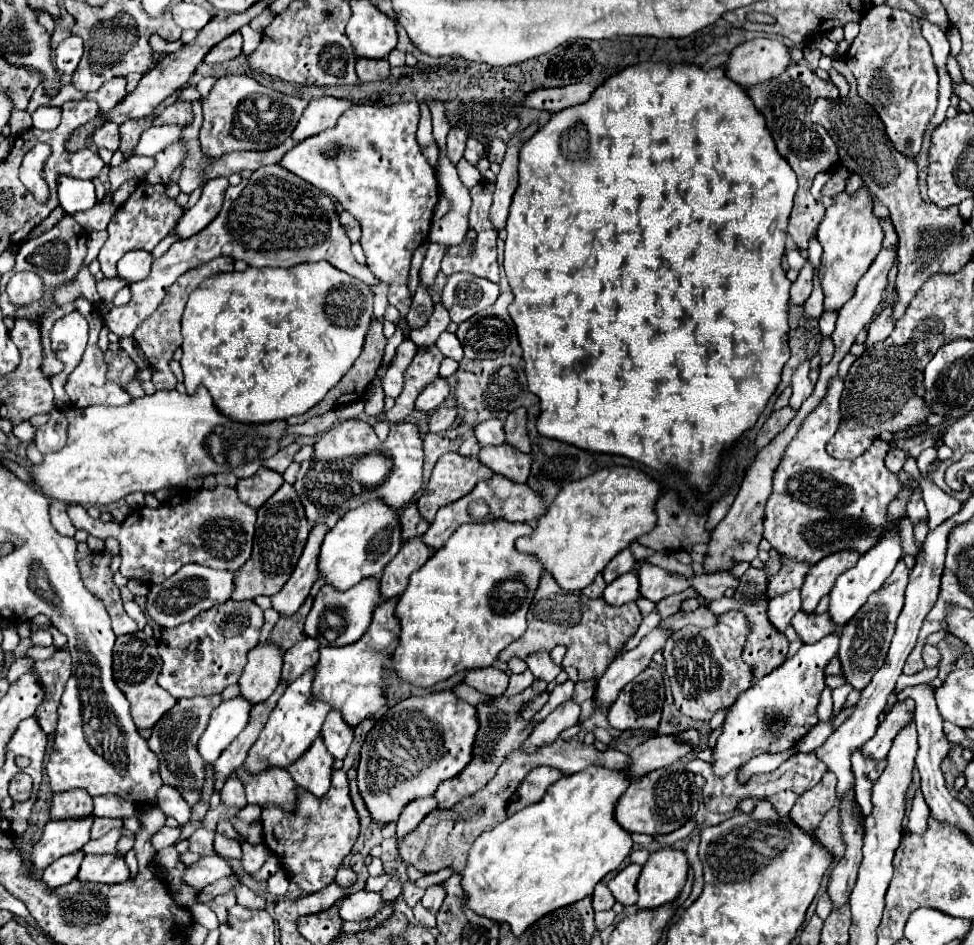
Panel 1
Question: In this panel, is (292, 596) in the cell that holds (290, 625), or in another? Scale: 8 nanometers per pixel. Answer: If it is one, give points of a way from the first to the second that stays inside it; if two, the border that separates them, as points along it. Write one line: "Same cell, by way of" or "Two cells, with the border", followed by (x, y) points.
Two cells, with the border (280, 616), (285, 617), (295, 614), (301, 607), (301, 604), (310, 596)

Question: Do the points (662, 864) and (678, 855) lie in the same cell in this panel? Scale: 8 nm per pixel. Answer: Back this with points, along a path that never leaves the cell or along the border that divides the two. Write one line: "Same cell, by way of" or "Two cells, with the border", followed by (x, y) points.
Same cell, by way of (676, 865)

